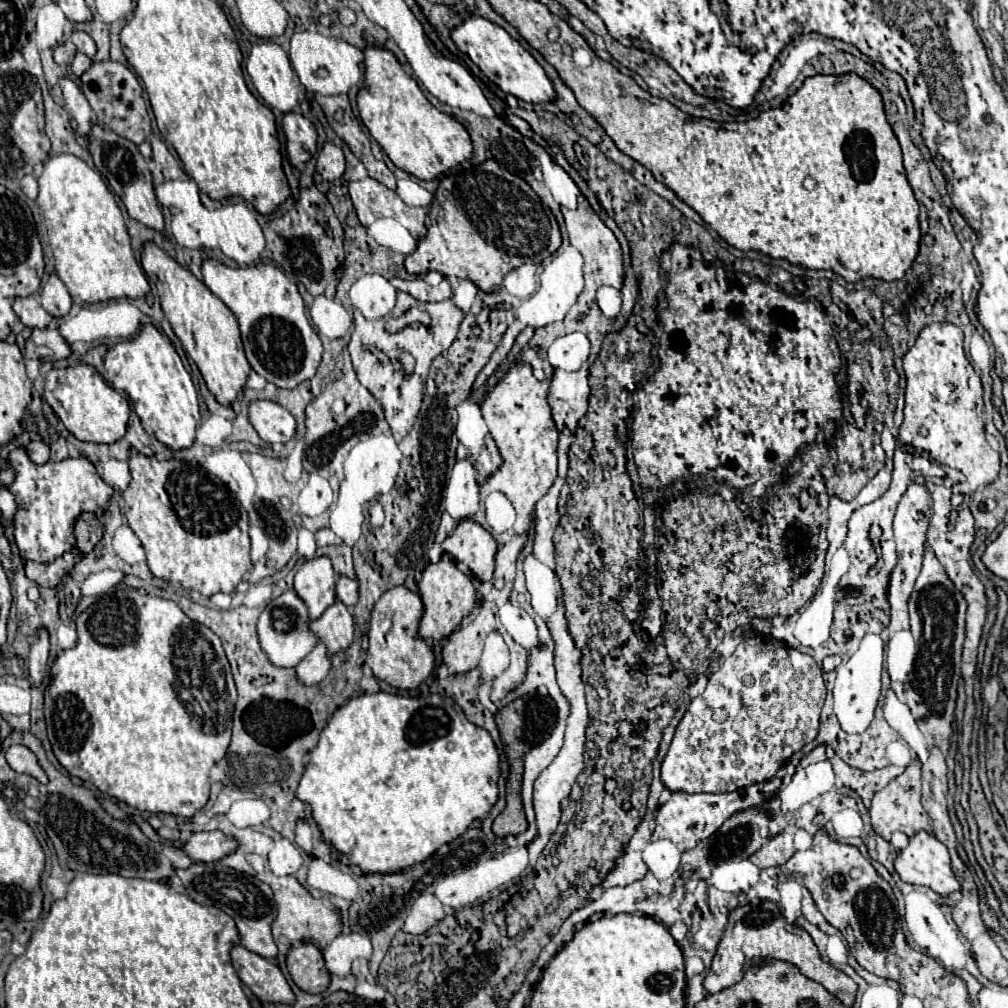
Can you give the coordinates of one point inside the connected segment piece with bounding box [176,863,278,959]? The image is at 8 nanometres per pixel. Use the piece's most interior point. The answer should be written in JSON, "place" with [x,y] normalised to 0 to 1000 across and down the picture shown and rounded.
{"place":[245,893]}

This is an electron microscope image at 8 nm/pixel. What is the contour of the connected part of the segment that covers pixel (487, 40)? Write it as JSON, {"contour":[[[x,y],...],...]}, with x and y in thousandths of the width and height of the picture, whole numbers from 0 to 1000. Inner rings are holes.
{"contour":[[[464,17],[454,27],[448,29],[446,37],[452,43],[452,47],[458,53],[462,53],[476,66],[476,70],[488,82],[492,82],[500,92],[506,92],[506,94],[510,94],[518,100],[524,100],[524,102],[542,102],[542,100],[550,98],[550,88],[548,88],[548,82],[542,76],[540,68],[498,27],[486,23],[480,17]]]}

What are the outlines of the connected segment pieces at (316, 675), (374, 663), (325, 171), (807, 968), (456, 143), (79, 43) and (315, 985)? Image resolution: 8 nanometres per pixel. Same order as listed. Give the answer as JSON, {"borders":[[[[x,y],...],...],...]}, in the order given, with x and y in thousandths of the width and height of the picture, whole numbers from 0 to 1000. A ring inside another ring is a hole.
{"borders":[[[[315,638],[298,660],[294,660],[294,672],[300,680],[315,680],[327,666],[327,652],[323,650],[323,642]]],[[[403,582],[385,584],[371,600],[365,622],[363,660],[371,672],[393,684],[413,684],[431,664],[431,648],[423,636],[413,634],[415,616],[419,612],[419,596]]],[[[321,142],[321,146],[315,152],[315,160],[313,160],[313,170],[323,178],[323,180],[333,180],[339,176],[341,172],[341,152],[337,146],[333,146],[331,142]]],[[[756,894],[754,902],[744,902],[740,900],[730,900],[724,904],[722,908],[722,918],[720,924],[714,932],[712,943],[708,947],[706,959],[698,971],[698,981],[700,985],[712,985],[728,975],[732,975],[740,961],[752,953],[752,951],[774,951],[774,953],[782,953],[788,955],[794,965],[798,965],[802,971],[813,975],[815,979],[819,979],[827,989],[831,989],[839,999],[845,999],[847,989],[849,989],[849,975],[837,967],[835,963],[827,961],[825,957],[817,955],[813,951],[813,945],[806,934],[806,930],[794,922],[792,918],[784,918],[780,916],[780,912],[774,908],[774,902],[770,896],[766,894]]],[[[361,49],[361,84],[355,90],[355,112],[367,134],[375,140],[387,160],[419,180],[429,180],[433,174],[468,156],[468,140],[464,130],[446,114],[435,110],[419,92],[393,55],[385,49]]],[[[73,31],[73,33],[69,35],[69,41],[75,45],[77,51],[85,53],[87,57],[93,57],[95,45],[93,45],[93,41],[91,41],[91,37],[89,37],[87,33],[83,33],[83,31]]],[[[310,936],[288,939],[284,947],[284,959],[290,973],[304,985],[319,985],[327,977],[327,965],[321,959],[319,945]]]]}

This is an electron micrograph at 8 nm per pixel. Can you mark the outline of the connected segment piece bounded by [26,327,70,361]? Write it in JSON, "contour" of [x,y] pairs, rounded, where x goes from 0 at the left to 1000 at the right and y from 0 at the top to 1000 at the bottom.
{"contour":[[[48,324],[48,326],[44,326],[44,328],[32,326],[32,334],[30,334],[30,338],[26,340],[26,354],[34,354],[34,346],[40,344],[40,342],[52,346],[56,358],[58,358],[58,356],[65,356],[65,354],[69,352],[67,340],[60,334],[58,326],[54,326],[54,324]]]}

